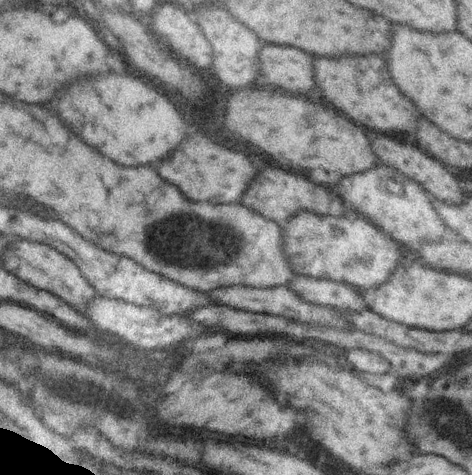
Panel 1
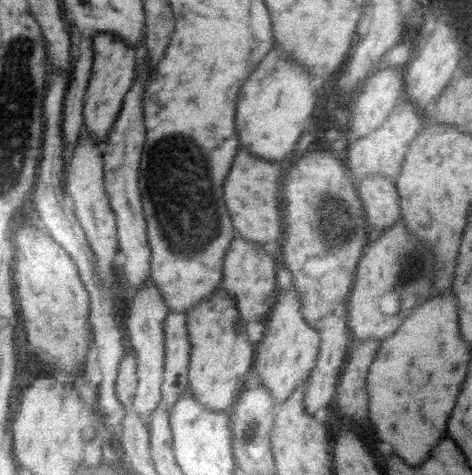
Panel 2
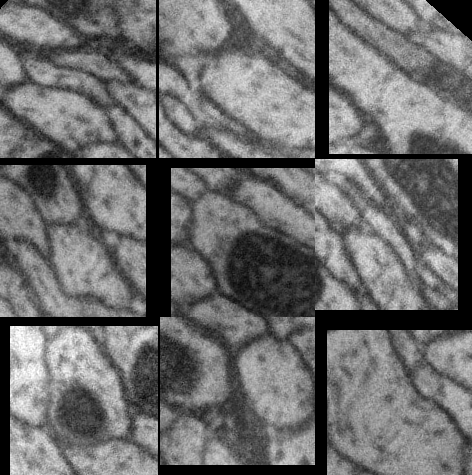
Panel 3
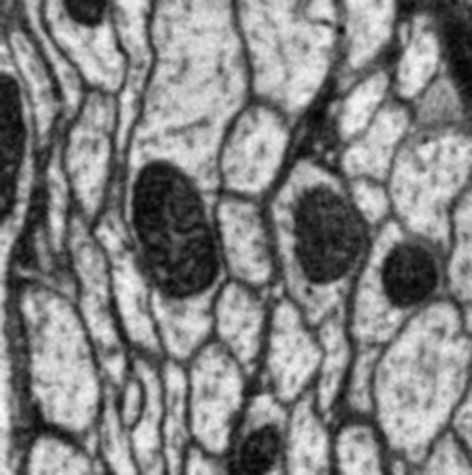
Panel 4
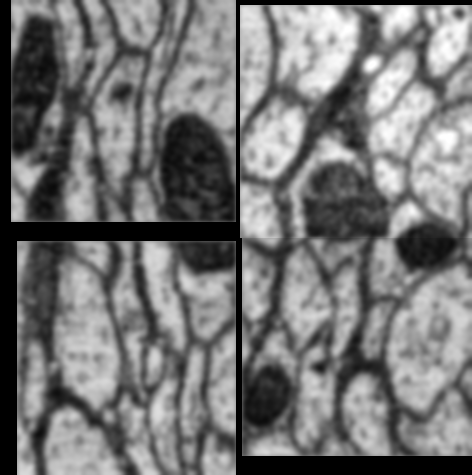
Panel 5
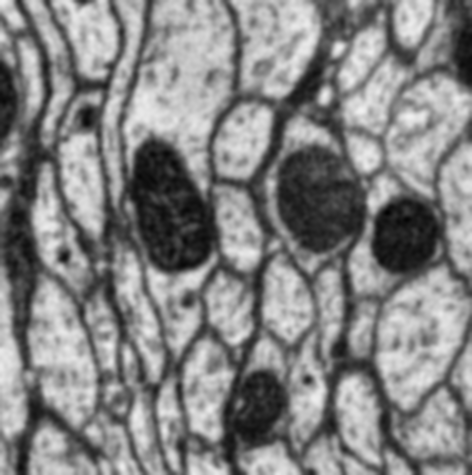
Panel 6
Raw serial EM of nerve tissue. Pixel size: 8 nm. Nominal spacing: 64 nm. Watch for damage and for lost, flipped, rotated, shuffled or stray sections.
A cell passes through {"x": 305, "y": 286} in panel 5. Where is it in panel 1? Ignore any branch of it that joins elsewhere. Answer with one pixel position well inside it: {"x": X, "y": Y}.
{"x": 399, "y": 203}

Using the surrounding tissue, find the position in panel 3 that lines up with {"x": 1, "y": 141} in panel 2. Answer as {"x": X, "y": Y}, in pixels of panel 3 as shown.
{"x": 422, "y": 166}

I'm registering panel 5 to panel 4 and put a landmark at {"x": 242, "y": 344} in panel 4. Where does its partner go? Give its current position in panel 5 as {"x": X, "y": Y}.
{"x": 253, "y": 297}

